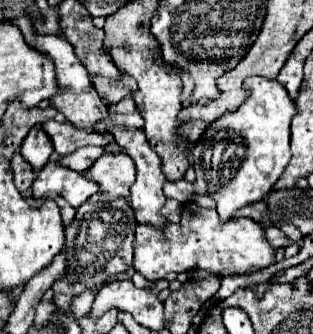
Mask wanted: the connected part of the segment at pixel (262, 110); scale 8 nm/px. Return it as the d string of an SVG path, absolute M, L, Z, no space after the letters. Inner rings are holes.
M251 76L245 80L243 88L249 90L247 100L237 110L225 112L211 124L211 138L205 134L193 144L191 154L197 180L193 184L185 180L165 184L165 196L179 202L187 202L189 194L211 196L217 202L221 222L231 220L239 208L263 200L291 160L289 124L293 114L297 114L295 102L277 80ZM257 160L265 160L265 170Z

